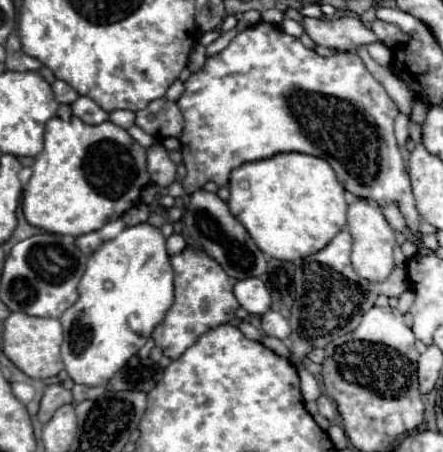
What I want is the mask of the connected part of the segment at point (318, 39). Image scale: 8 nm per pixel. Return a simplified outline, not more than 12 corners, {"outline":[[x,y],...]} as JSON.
{"outline":[[355,16],[303,18],[317,46],[355,50],[379,40]]}

